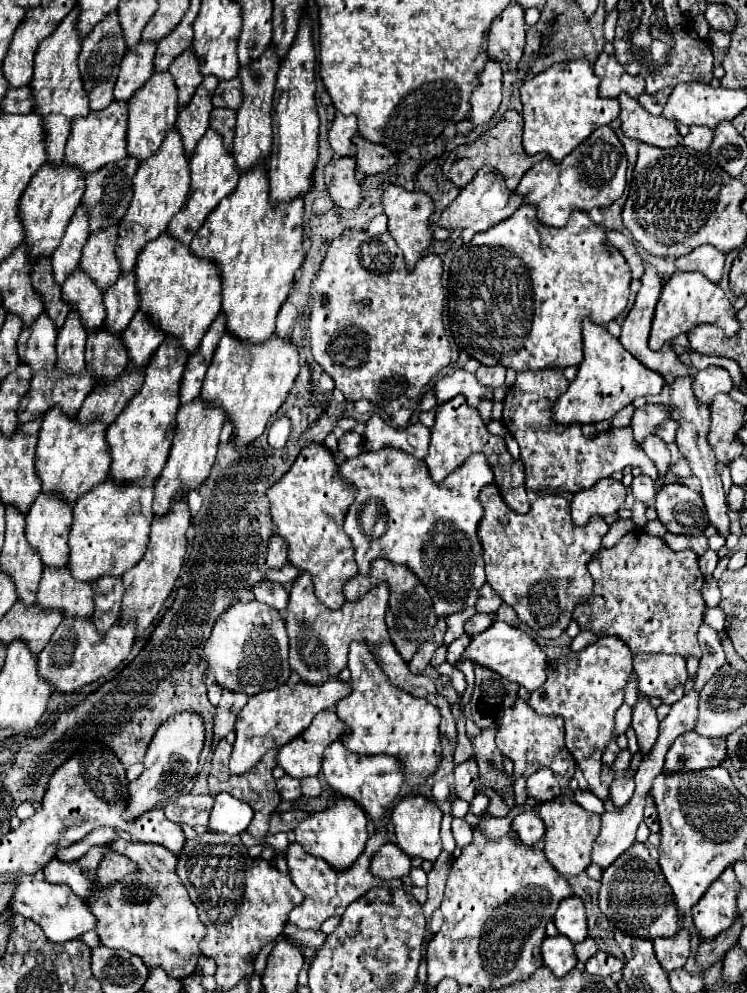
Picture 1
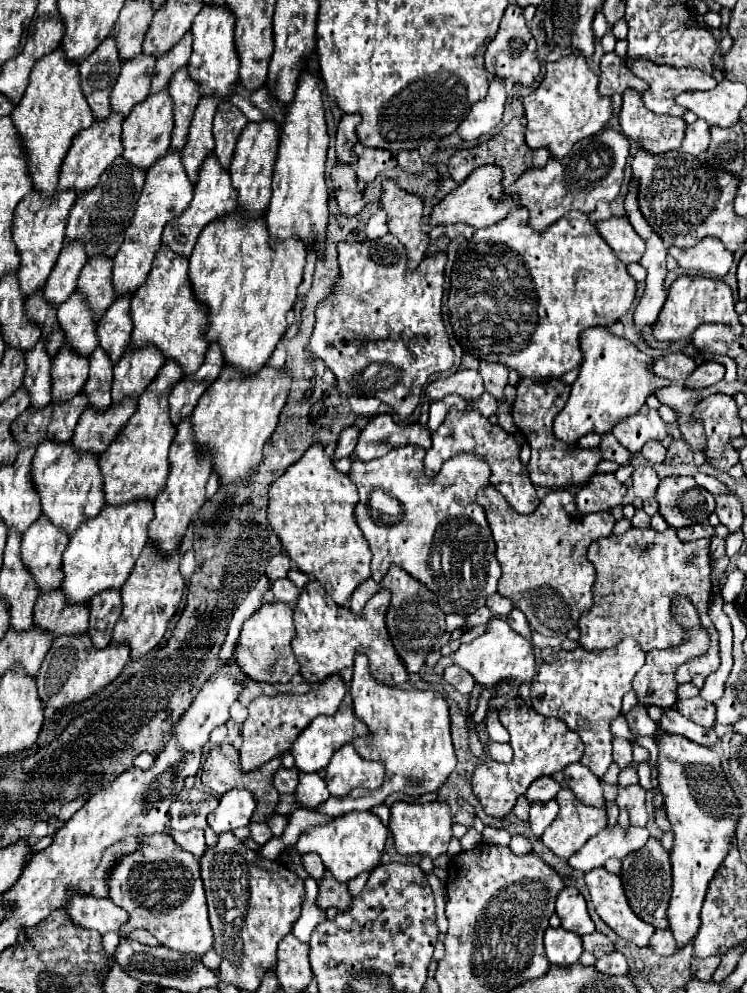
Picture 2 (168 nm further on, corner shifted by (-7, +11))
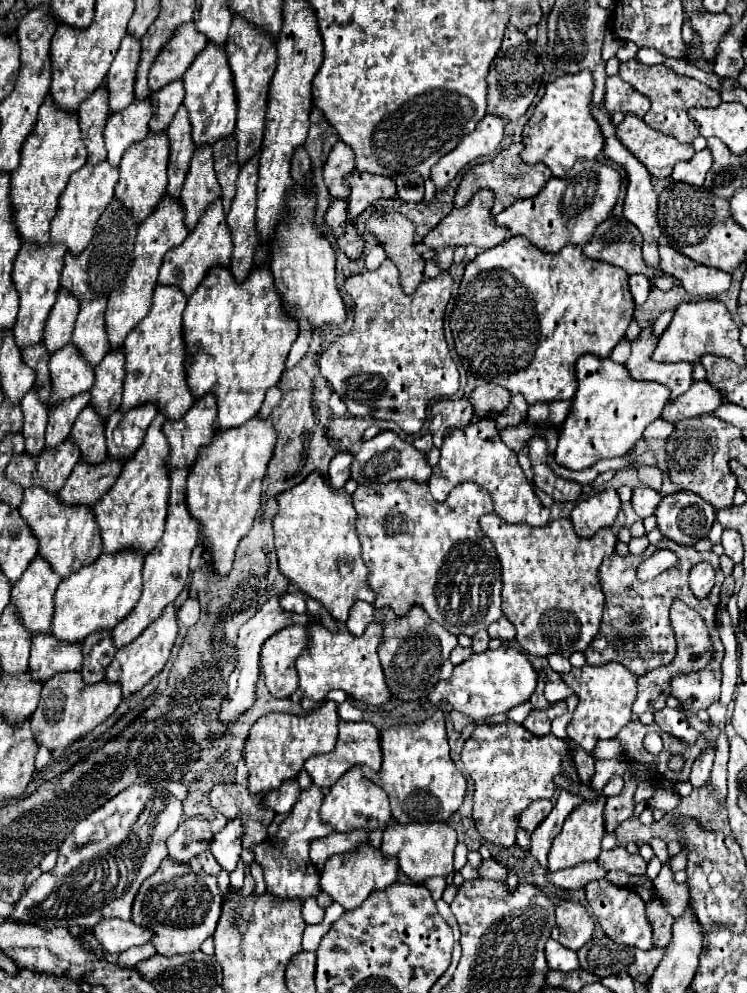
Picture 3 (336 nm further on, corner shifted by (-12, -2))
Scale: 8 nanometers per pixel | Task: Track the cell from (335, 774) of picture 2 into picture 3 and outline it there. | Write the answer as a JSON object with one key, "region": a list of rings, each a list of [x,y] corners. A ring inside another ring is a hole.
{"region":[[[354,766],[352,770],[348,770],[348,774],[344,774],[336,780],[336,784],[324,796],[320,816],[328,824],[332,824],[338,832],[350,832],[356,828],[378,828],[380,824],[384,824],[392,818],[390,806],[388,806],[388,794],[384,794],[384,790],[380,790],[380,786],[376,782],[368,780],[362,774],[360,766]]]}

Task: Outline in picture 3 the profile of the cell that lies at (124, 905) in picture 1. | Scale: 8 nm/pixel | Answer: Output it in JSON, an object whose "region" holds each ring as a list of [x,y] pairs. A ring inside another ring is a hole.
{"region":[[[164,858],[160,868],[142,882],[134,898],[132,922],[154,932],[152,944],[158,954],[190,954],[200,950],[202,942],[214,934],[220,918],[220,904],[222,892],[214,876],[204,870],[194,870],[190,864],[178,864],[172,862],[172,858]]]}

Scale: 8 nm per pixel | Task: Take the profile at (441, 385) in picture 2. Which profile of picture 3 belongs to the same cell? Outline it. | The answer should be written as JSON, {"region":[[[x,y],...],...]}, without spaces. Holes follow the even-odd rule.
{"region":[[[468,398],[438,400],[432,406],[430,432],[434,436],[434,446],[442,446],[442,436],[448,428],[464,428],[472,420],[472,402]]]}

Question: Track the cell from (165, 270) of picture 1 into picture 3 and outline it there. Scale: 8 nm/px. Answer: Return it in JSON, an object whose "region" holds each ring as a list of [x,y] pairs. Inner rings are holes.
{"region":[[[156,286],[152,296],[152,308],[148,316],[128,334],[124,342],[126,352],[126,380],[122,408],[130,410],[144,402],[156,402],[168,420],[180,420],[194,404],[192,390],[184,378],[184,338],[180,338],[182,312],[188,298],[176,290],[176,286]]]}

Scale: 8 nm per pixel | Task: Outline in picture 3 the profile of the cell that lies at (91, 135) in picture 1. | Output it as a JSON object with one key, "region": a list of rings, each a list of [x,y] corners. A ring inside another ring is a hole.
{"region":[[[108,160],[98,164],[84,164],[78,172],[74,172],[68,180],[68,186],[60,194],[58,212],[50,224],[52,242],[66,244],[66,248],[74,254],[82,252],[94,234],[96,220],[100,218],[100,214],[114,196],[116,182],[118,182],[118,166],[108,166]]]}

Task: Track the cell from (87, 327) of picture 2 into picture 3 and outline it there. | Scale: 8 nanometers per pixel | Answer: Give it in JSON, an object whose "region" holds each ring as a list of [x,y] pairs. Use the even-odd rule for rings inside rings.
{"region":[[[72,342],[56,350],[50,358],[52,360],[48,368],[52,374],[52,388],[54,388],[50,402],[76,396],[94,386],[94,370],[92,366],[88,366],[88,362],[84,362],[84,358],[80,356],[80,352]]]}

